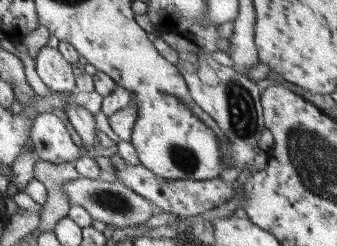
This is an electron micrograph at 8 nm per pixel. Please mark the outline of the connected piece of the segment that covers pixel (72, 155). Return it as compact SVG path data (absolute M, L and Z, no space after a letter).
M52 112L34 118L31 139L36 157L55 165L74 163L84 153L75 136L68 133L65 121Z

